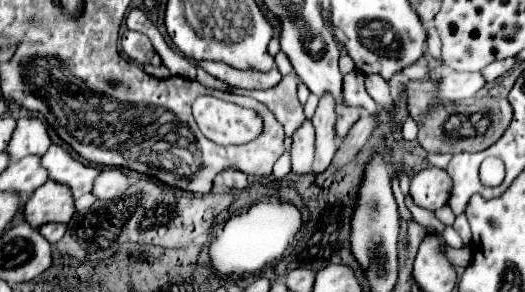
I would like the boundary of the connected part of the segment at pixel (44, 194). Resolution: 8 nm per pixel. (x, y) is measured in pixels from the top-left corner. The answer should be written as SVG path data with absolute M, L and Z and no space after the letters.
M49 180L37 188L25 202L25 216L33 228L47 222L69 222L75 212L77 208L75 198L71 196L71 188L65 184L55 184L55 180Z

